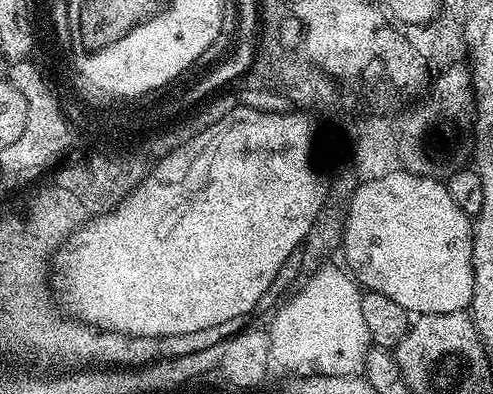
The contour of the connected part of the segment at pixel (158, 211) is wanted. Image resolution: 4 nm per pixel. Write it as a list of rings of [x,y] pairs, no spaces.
[[[253,105],[235,107],[226,117],[204,129],[182,147],[161,156],[157,160],[154,172],[143,183],[141,180],[133,191],[128,192],[109,211],[87,218],[78,230],[70,234],[69,239],[62,244],[52,260],[53,270],[54,267],[58,270],[57,294],[60,297],[62,294],[63,299],[77,314],[72,313],[90,326],[136,337],[163,339],[169,335],[187,335],[200,329],[208,329],[212,325],[224,325],[224,321],[232,321],[232,317],[249,316],[265,290],[272,285],[273,278],[283,270],[289,255],[299,250],[306,242],[317,215],[327,203],[328,193],[326,183],[321,179],[323,176],[314,175],[314,167],[310,164],[310,150],[313,147],[314,123],[302,109],[268,112]]]

